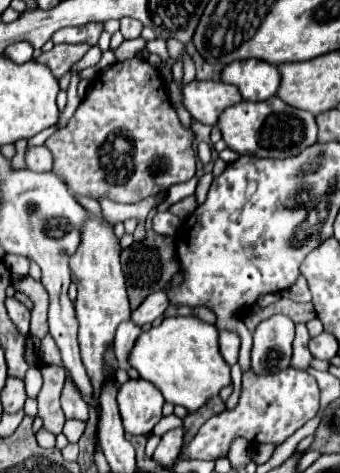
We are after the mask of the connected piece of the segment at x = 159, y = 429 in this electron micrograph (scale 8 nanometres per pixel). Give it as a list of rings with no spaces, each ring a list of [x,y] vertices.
[[[174,414],[164,416],[164,418],[156,424],[154,434],[156,434],[156,436],[162,436],[162,434],[166,434],[168,430],[172,430],[172,428],[176,428],[176,426],[182,426],[182,420],[180,420],[180,418],[176,418]]]

